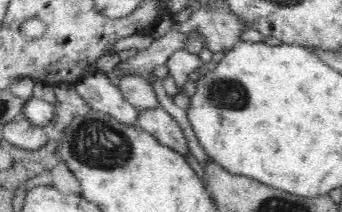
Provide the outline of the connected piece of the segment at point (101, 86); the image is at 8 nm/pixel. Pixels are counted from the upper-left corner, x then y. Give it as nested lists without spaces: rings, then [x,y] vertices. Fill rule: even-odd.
[[[94,73],[79,80],[76,90],[91,109],[105,112],[126,125],[137,124],[138,109],[127,102],[116,82],[107,74]]]

